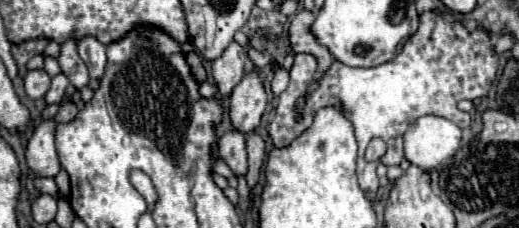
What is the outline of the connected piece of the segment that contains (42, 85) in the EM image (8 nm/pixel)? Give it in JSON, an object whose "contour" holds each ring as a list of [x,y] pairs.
{"contour":[[[31,70],[25,76],[25,94],[29,98],[33,98],[33,100],[43,98],[45,92],[49,90],[49,84],[51,84],[51,78],[47,76],[47,72],[43,72],[43,70]]]}

